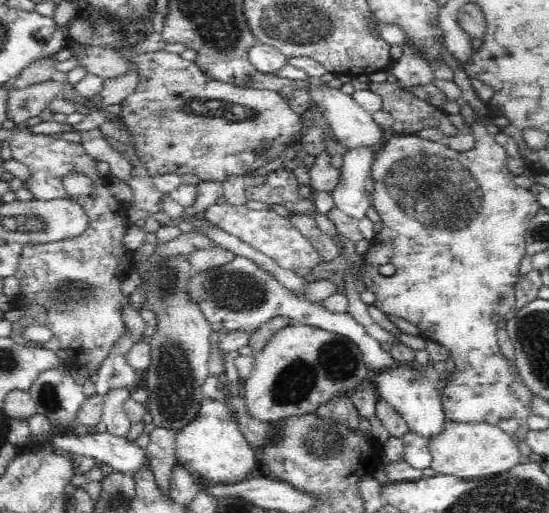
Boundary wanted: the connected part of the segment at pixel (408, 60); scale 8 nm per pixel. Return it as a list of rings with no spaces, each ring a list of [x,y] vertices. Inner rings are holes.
[[[406,41],[400,44],[400,55],[391,70],[391,74],[399,81],[398,86],[412,93],[414,86],[429,84],[435,80],[430,63],[425,60],[424,53],[418,53]]]

